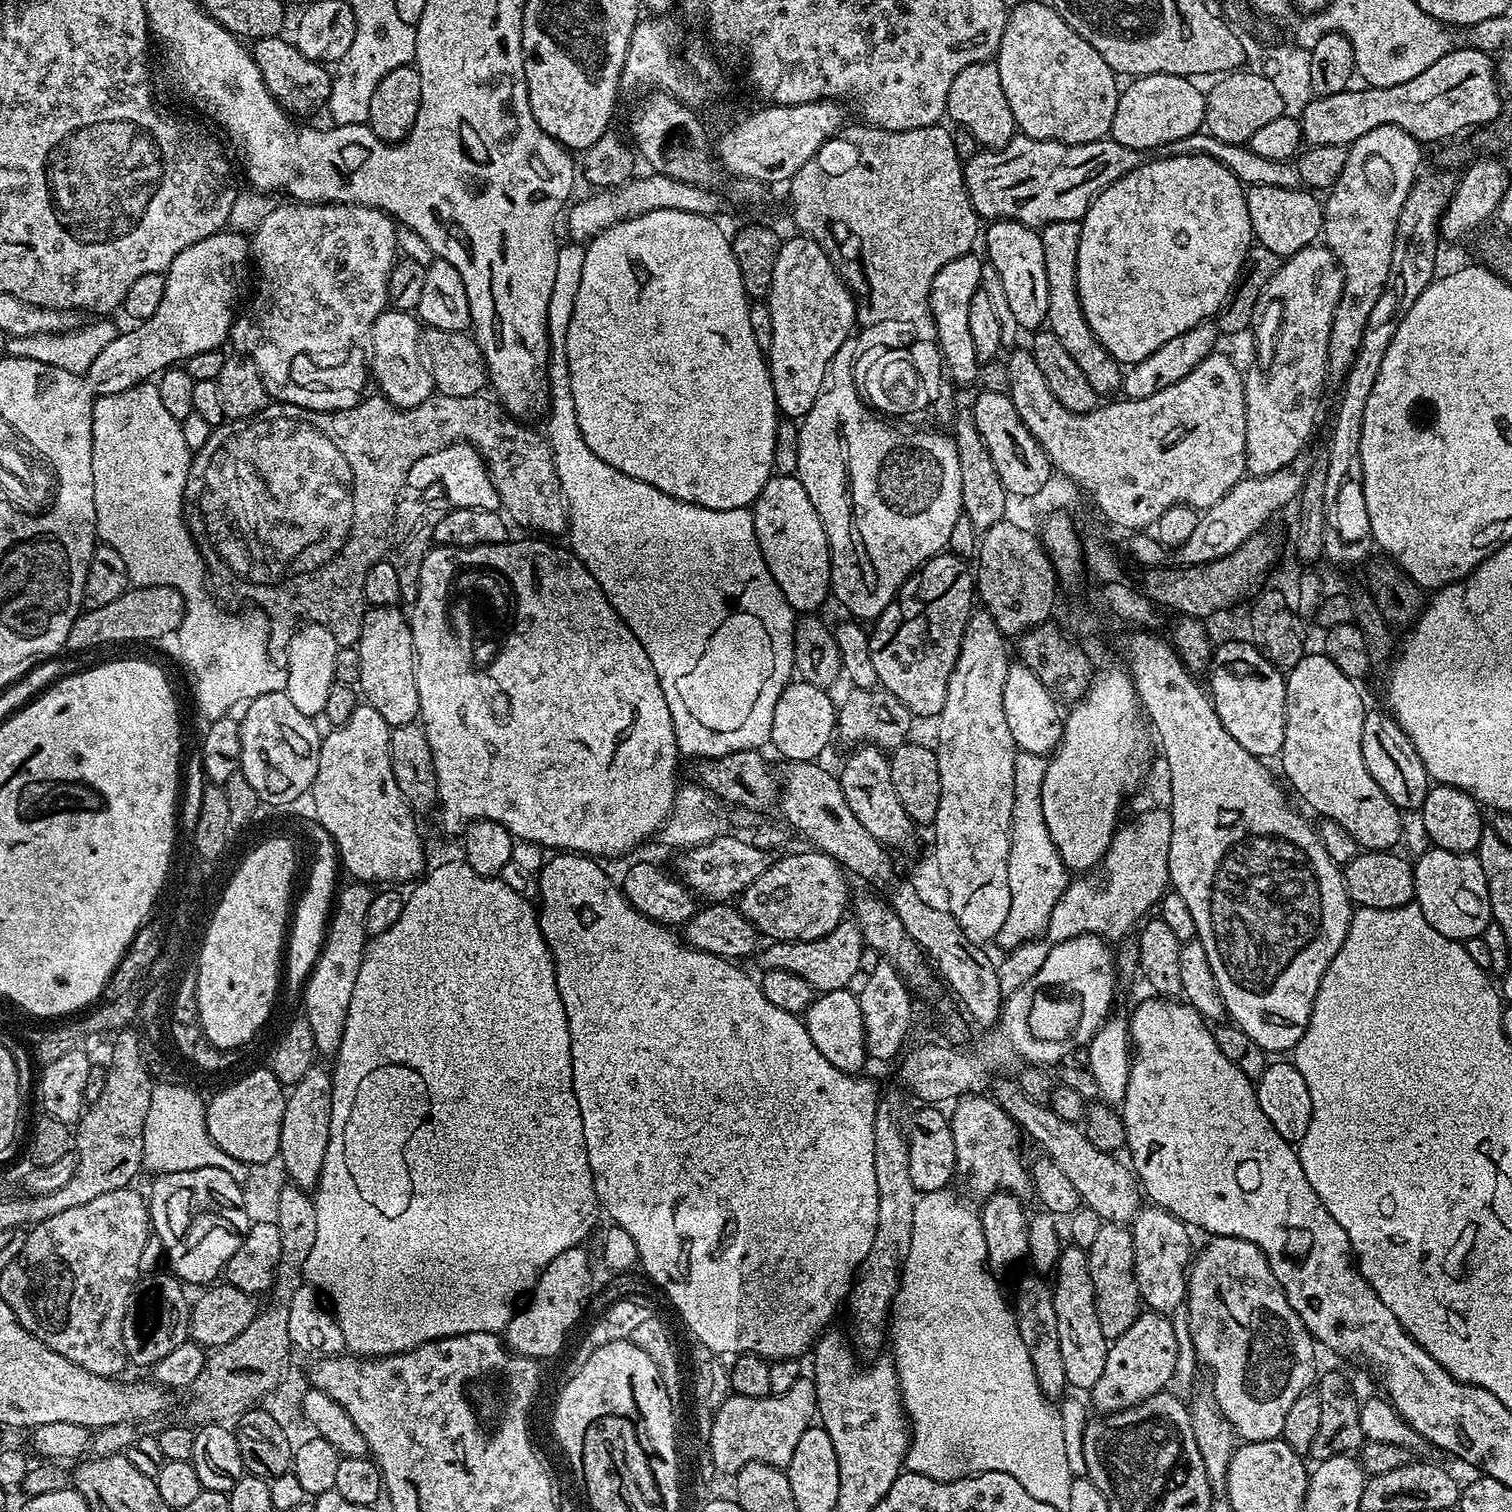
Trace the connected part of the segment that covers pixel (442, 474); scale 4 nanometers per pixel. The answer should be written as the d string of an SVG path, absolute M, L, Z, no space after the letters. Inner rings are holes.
M457 442L442 450L434 450L434 454L426 454L426 458L418 458L418 462L410 466L409 489L432 488L435 484L444 487L444 496L452 508L481 508L491 512L500 508L500 495L494 490L492 473L480 451L470 443Z

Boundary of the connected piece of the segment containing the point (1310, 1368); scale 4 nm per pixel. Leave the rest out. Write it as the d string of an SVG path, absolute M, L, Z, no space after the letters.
M1213 1236L1207 1242L1209 1244L1201 1252L1199 1249L1195 1253L1186 1272L1186 1309L1188 1308L1186 1319L1190 1326L1190 1338L1194 1342L1197 1361L1203 1367L1204 1364L1208 1367L1208 1372L1212 1375L1210 1395L1216 1401L1216 1405L1220 1407L1222 1415L1232 1424L1232 1429L1236 1431L1237 1437L1244 1442L1249 1440L1275 1440L1284 1435L1286 1413L1294 1403L1294 1398L1298 1398L1303 1392L1309 1391L1317 1379L1318 1371L1316 1372L1315 1364L1317 1345L1314 1343L1312 1335L1306 1330L1302 1318L1298 1318L1294 1306L1290 1306L1278 1278L1274 1278L1274 1270L1270 1270L1268 1260L1262 1254L1262 1250L1258 1250L1258 1246L1233 1236Z

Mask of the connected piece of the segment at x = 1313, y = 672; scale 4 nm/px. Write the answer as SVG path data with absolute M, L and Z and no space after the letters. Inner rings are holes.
M1323 651L1313 656L1304 654L1296 665L1287 669L1284 689L1284 741L1278 763L1284 767L1284 776L1292 788L1325 821L1339 826L1355 838L1361 849L1387 852L1395 849L1402 840L1402 813L1382 794L1378 782L1370 778L1366 762L1362 762L1362 726L1366 715L1364 700L1356 689L1357 681L1345 674Z

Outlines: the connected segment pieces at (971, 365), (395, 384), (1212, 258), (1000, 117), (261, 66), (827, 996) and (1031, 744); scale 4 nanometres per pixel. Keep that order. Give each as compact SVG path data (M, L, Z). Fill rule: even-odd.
M969 254L962 258L954 258L954 262L946 262L946 266L942 266L942 270L938 270L938 274L934 274L932 279L932 289L930 290L930 298L928 299L928 307L930 309L931 327L936 327L936 335L934 341L939 349L941 360L943 360L943 371L946 373L947 379L951 380L953 385L977 383L980 366L982 361L978 358L978 354L974 350L974 337L970 334L970 298L974 298L976 292L981 291L980 279L982 278L982 260L976 257L976 254Z
M386 310L372 323L370 333L370 376L380 383L379 395L395 408L422 406L432 395L436 383L422 351L422 324L413 313Z
M1160 156L1155 159L1156 160L1152 160L1152 158L1145 159L1142 166L1130 170L1130 174L1118 178L1113 184L1103 188L1103 190L1093 198L1091 206L1086 210L1084 219L1080 221L1080 241L1078 242L1078 298L1082 302L1082 314L1086 318L1090 330L1094 334L1094 338L1098 338L1100 345L1124 366L1131 366L1138 362L1142 362L1142 358L1150 358L1150 354L1154 354L1154 350L1158 350L1158 346L1163 346L1164 343L1170 342L1170 338L1178 338L1178 334L1186 334L1186 330L1190 330L1194 326L1211 321L1222 306L1226 294L1234 286L1234 282L1238 278L1238 270L1246 258L1248 249L1253 247L1254 244L1252 227L1250 226L1250 214L1246 210L1245 185L1241 184L1238 178L1234 178L1234 174L1230 174L1230 170L1226 170L1226 166L1222 166L1222 162L1218 162L1214 158L1206 158L1205 156Z
M995 62L966 66L966 70L962 70L962 74L954 78L954 82L950 82L946 116L949 121L953 120L956 128L966 129L976 139L977 145L988 150L1005 148L1018 132Z
M283 35L271 36L255 41L250 51L261 75L264 76L266 90L280 103L285 112L296 118L308 118L323 109L330 98L332 72L325 65L310 61L296 48L291 39Z
M851 987L842 990L821 992L802 1013L802 1019L814 1046L822 1053L822 1058L830 1062L841 1074L860 1074L865 1071L864 1060L869 1059L864 1029L864 1017L859 998Z
M1009 663L1006 674L1006 690L1002 690L1002 710L1006 710L1006 726L1010 726L1010 738L1014 738L1017 749L1030 754L1051 757L1064 738L1062 712L1056 709L1057 697L1025 664Z

